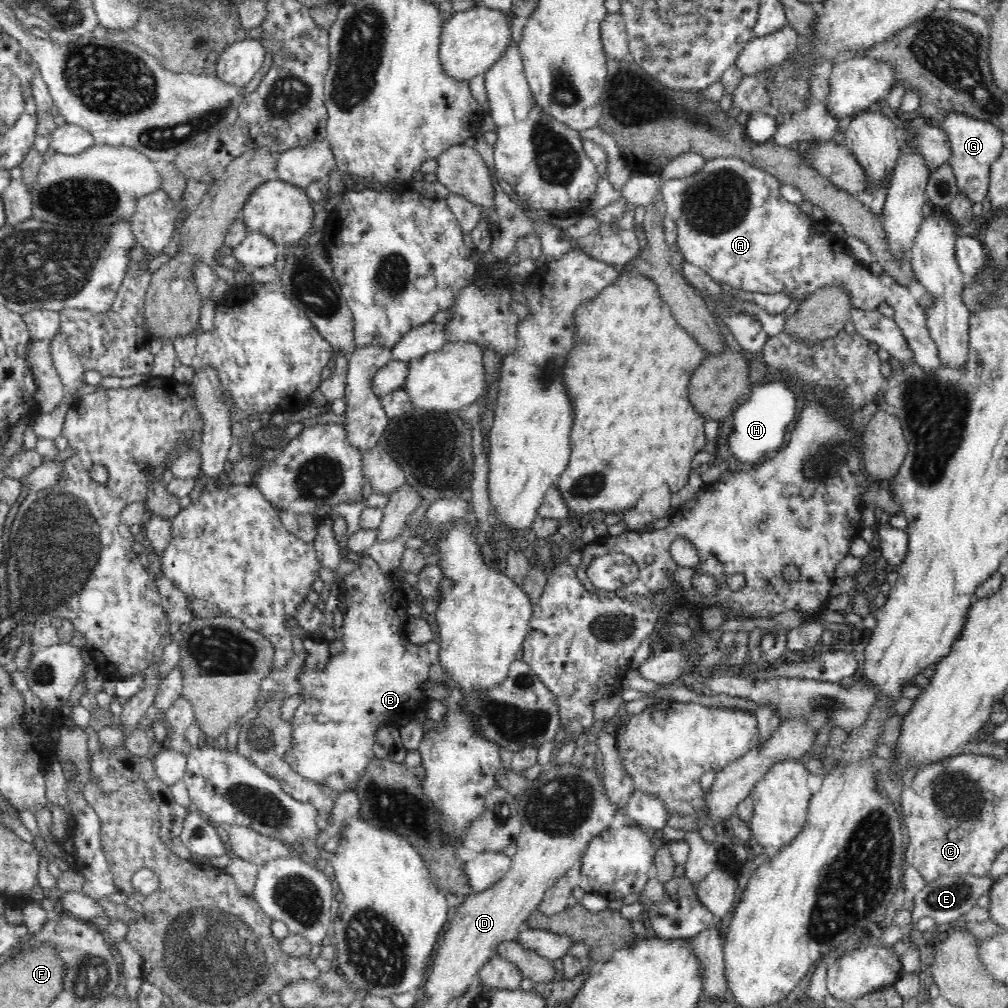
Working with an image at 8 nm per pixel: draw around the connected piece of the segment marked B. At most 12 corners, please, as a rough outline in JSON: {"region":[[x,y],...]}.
{"region":[[372,558],[341,585],[344,649],[296,674],[284,761],[338,796],[448,682]]}

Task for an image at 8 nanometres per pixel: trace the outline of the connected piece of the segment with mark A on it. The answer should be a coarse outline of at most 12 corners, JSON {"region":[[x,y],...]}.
{"region":[[707,160],[659,194],[685,261],[732,289],[887,302],[924,370],[924,309],[772,173]]}

